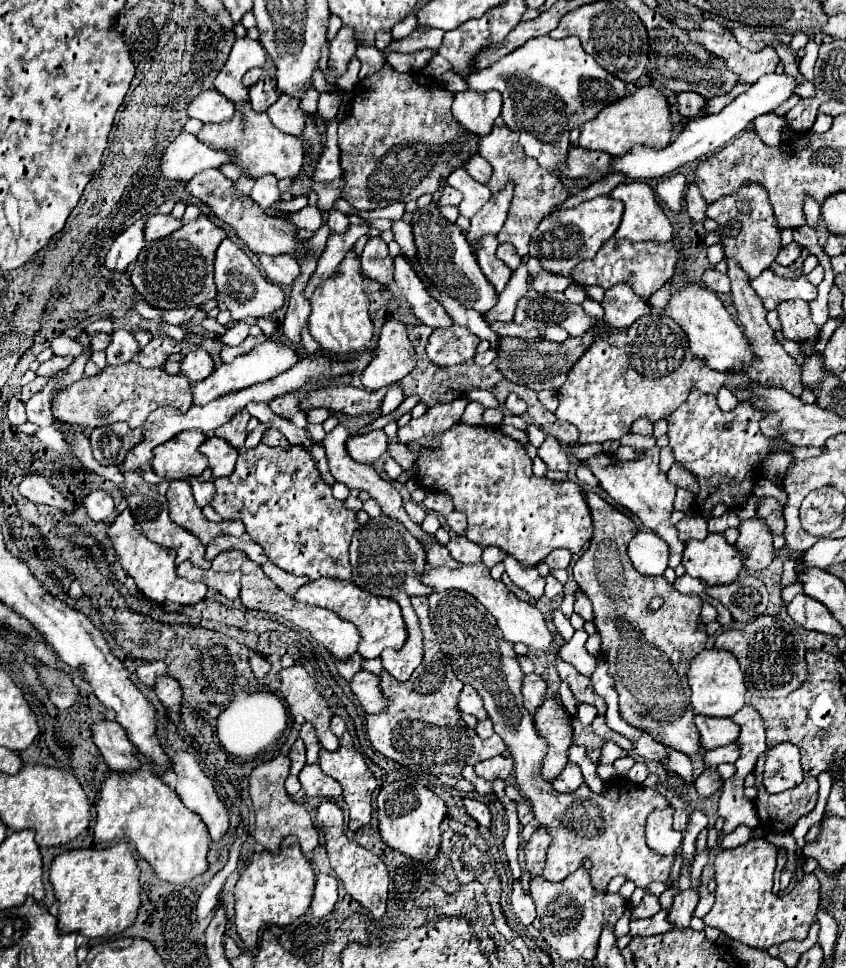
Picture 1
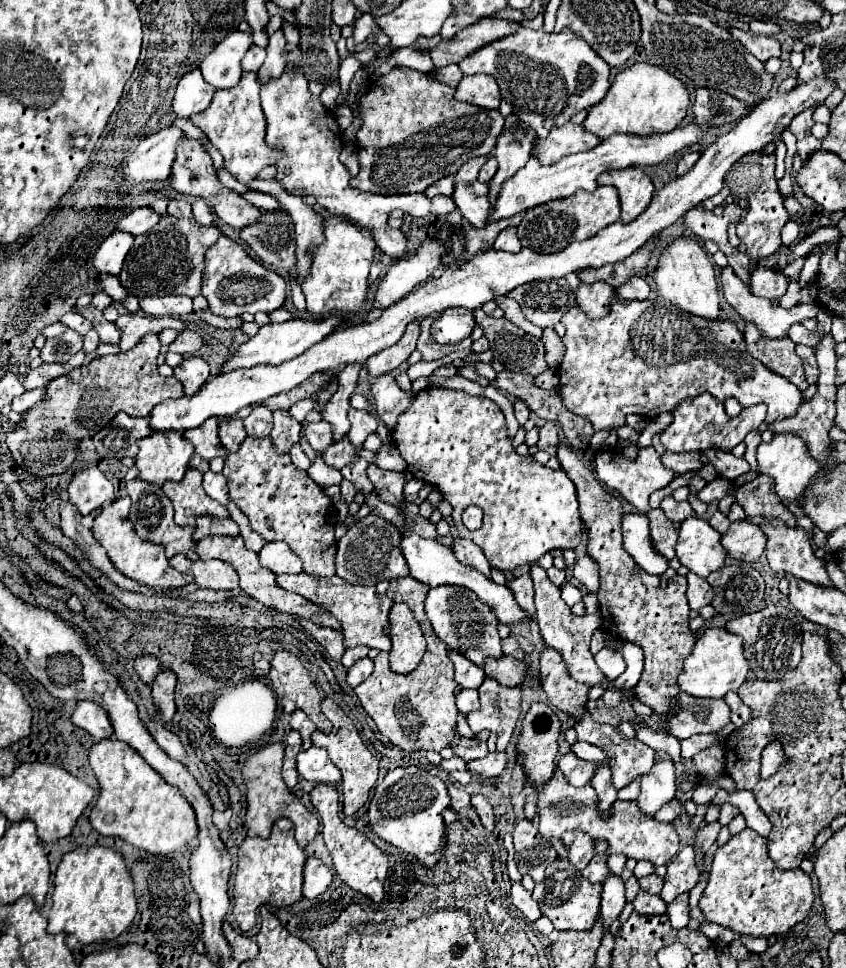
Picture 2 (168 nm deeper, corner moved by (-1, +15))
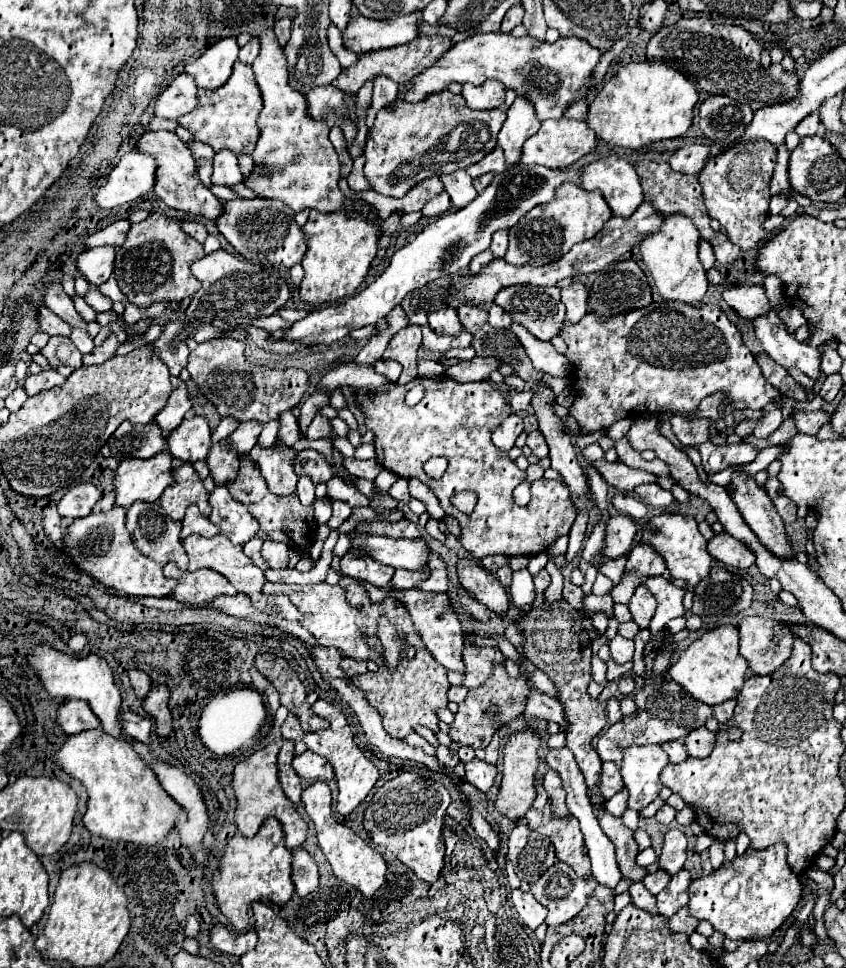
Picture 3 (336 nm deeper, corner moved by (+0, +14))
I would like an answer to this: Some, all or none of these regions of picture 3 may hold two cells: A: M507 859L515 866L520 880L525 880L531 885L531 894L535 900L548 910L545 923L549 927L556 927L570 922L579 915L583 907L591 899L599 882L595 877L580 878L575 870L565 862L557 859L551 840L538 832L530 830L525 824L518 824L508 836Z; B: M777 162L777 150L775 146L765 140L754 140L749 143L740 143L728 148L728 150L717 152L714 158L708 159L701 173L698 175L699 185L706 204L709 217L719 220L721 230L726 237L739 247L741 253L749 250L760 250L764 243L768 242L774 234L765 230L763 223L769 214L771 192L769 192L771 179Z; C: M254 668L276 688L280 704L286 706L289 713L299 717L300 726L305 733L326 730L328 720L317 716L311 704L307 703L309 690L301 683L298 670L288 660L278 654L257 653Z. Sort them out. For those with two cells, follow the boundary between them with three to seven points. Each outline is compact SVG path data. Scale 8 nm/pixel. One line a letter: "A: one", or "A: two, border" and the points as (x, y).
A: two, border (557, 859), (544, 873), (530, 884)
B: one
C: one

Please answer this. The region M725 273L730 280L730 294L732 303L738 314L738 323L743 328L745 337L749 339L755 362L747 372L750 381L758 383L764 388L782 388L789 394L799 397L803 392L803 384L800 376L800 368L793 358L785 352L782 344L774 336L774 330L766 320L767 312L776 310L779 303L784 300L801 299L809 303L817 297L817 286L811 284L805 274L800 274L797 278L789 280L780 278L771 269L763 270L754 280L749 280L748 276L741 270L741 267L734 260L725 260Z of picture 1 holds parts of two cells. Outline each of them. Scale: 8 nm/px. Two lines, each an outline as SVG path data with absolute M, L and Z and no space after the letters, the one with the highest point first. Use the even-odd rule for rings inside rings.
M725 260L725 273L730 280L730 294L732 303L738 314L738 323L743 328L745 337L749 339L755 362L747 372L750 381L758 383L764 388L782 388L789 394L799 397L803 392L803 384L800 376L800 368L793 358L785 352L782 344L774 336L774 330L766 320L768 310L764 308L762 300L756 296L751 288L748 276L734 260Z
M767 269L754 280L750 280L750 285L768 311L776 310L777 305L784 300L801 299L809 303L817 297L817 286L811 284L805 274L789 280L780 278L771 269Z

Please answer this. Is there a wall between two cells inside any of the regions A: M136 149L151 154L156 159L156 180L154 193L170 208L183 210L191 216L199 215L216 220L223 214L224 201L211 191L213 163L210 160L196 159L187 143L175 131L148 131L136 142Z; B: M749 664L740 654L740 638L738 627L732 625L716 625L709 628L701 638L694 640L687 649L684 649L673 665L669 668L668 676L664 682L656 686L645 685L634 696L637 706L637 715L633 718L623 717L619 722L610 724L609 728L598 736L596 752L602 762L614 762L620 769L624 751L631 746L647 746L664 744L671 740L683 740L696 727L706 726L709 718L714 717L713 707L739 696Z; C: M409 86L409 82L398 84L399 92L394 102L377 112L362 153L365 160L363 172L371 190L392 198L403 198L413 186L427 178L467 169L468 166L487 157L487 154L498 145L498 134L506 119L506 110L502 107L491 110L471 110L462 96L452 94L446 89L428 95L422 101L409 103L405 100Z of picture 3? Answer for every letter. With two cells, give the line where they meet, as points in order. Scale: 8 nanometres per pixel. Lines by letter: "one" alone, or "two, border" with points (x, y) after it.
A: two, border (198, 159), (198, 176), (209, 184)
B: two, border (669, 678), (678, 683), (692, 697), (712, 707)
C: one

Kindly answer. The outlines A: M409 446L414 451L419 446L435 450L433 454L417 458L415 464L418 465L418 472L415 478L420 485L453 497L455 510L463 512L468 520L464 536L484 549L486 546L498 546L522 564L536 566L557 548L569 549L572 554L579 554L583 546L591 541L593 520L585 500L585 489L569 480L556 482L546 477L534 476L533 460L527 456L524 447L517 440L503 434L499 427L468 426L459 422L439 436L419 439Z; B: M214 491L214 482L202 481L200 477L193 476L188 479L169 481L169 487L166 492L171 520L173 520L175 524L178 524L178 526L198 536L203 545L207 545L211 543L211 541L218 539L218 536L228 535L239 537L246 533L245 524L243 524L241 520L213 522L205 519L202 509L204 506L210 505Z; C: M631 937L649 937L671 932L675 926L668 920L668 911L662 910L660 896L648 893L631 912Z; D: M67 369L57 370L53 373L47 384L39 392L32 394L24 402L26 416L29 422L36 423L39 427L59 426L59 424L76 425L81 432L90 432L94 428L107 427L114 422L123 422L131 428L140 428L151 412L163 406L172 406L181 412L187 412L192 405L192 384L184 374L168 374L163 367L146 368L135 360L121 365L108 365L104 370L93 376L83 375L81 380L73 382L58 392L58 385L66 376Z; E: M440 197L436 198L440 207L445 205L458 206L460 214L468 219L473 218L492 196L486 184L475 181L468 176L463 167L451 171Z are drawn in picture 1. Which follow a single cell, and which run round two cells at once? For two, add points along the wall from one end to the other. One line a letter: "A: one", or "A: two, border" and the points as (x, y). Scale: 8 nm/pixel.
A: one
B: two, border (188, 479), (194, 501), (201, 509)
C: two, border (661, 910), (659, 909), (651, 917), (631, 921)
D: two, border (58, 393), (52, 399), (51, 411), (59, 423)
E: two, border (448, 184), (454, 187), (462, 196), (458, 205)

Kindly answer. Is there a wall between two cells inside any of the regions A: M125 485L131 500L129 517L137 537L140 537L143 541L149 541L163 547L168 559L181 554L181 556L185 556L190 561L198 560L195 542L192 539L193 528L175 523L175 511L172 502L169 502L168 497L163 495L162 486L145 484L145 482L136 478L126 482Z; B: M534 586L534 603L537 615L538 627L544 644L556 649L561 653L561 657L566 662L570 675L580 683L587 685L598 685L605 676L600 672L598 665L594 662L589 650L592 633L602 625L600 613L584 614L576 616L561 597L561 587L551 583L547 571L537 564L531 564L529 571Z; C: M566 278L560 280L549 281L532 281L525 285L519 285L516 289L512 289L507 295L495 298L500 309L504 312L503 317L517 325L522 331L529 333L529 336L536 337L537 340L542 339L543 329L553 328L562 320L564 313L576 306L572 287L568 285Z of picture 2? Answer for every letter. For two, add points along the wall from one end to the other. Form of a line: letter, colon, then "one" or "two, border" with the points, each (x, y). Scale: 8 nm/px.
A: one
B: one
C: two, border (506, 295), (510, 296), (523, 314), (542, 330)

